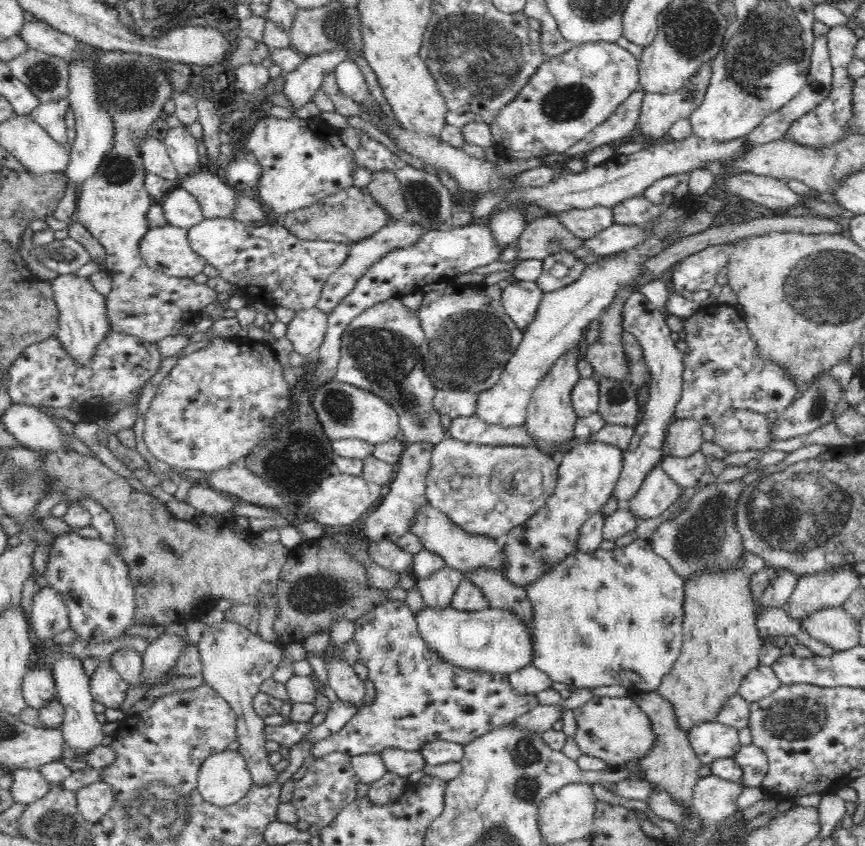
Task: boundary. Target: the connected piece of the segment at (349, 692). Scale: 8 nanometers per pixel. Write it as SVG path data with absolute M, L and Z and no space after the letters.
M334 651L334 657L326 660L328 684L338 695L338 700L358 706L365 696L365 682L356 675L354 666L346 665L340 657L340 652Z

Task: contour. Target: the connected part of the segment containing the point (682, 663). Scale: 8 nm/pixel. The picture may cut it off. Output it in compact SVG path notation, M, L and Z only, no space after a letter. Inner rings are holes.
M744 559L726 572L704 572L684 582L683 646L677 662L662 680L656 691L670 702L676 711L678 725L684 733L690 733L697 725L717 722L720 710L728 700L739 692L742 680L758 668L760 649L764 645L757 627L759 608L756 606L749 587L752 574L747 572Z

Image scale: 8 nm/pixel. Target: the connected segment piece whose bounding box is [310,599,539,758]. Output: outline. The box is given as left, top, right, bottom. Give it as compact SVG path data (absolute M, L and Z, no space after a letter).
M390 599L383 601L374 610L362 614L354 623L353 639L358 643L360 651L358 661L368 669L367 678L374 683L377 696L369 706L362 704L357 714L344 723L344 728L338 733L332 732L328 738L312 743L310 747L315 758L336 751L356 756L379 753L385 748L392 747L409 751L419 750L426 743L435 740L465 745L478 736L510 725L516 718L527 714L539 704L536 695L516 693L510 685L509 676L460 669L430 651L418 633L418 621L406 601Z

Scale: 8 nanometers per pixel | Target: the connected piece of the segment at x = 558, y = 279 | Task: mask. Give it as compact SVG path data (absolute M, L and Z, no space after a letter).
M566 250L547 256L543 261L543 272L536 283L542 291L552 292L576 282L578 276L586 270L588 264L574 257L573 252Z

